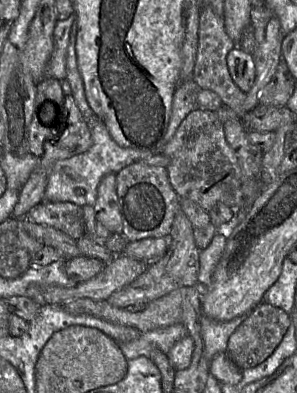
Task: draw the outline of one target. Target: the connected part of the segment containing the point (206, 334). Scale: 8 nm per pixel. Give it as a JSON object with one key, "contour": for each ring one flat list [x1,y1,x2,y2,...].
{"contour":[[202,313,201,332,209,363,215,355,227,352,230,336,247,318,248,314,238,316,230,321,216,321]]}

